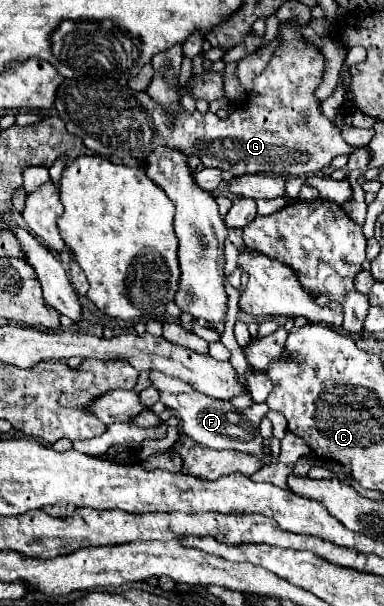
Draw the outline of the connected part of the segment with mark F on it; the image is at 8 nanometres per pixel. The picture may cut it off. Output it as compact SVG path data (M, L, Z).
M150 372L150 382L154 388L158 388L160 400L166 404L166 408L180 412L178 418L182 422L182 432L188 434L198 444L214 448L214 450L232 448L232 450L248 452L248 454L254 454L262 464L272 462L270 456L262 456L262 436L258 430L260 420L268 412L266 404L252 404L246 410L238 410L230 402L214 400L202 392L196 392L194 388L190 388L190 384L186 384L182 380L174 380L172 376L166 376L162 372Z

